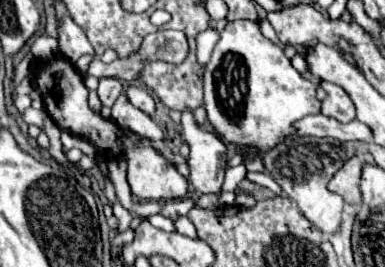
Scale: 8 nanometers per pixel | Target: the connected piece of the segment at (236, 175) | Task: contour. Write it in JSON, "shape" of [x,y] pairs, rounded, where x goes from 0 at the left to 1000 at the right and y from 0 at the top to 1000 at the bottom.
{"shape":[[[629,610],[613,618],[613,625],[592,625],[587,633],[587,670],[582,670],[577,715],[613,715],[613,700],[634,670],[634,655],[639,655],[639,625]]]}

